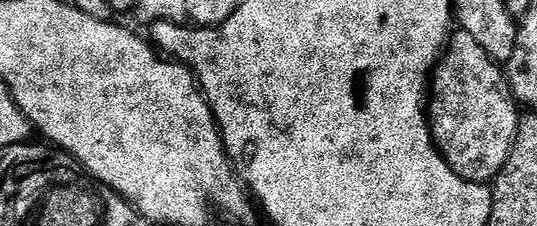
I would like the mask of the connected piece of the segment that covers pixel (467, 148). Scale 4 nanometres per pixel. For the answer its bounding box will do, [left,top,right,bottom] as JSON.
[427,29,519,183]

